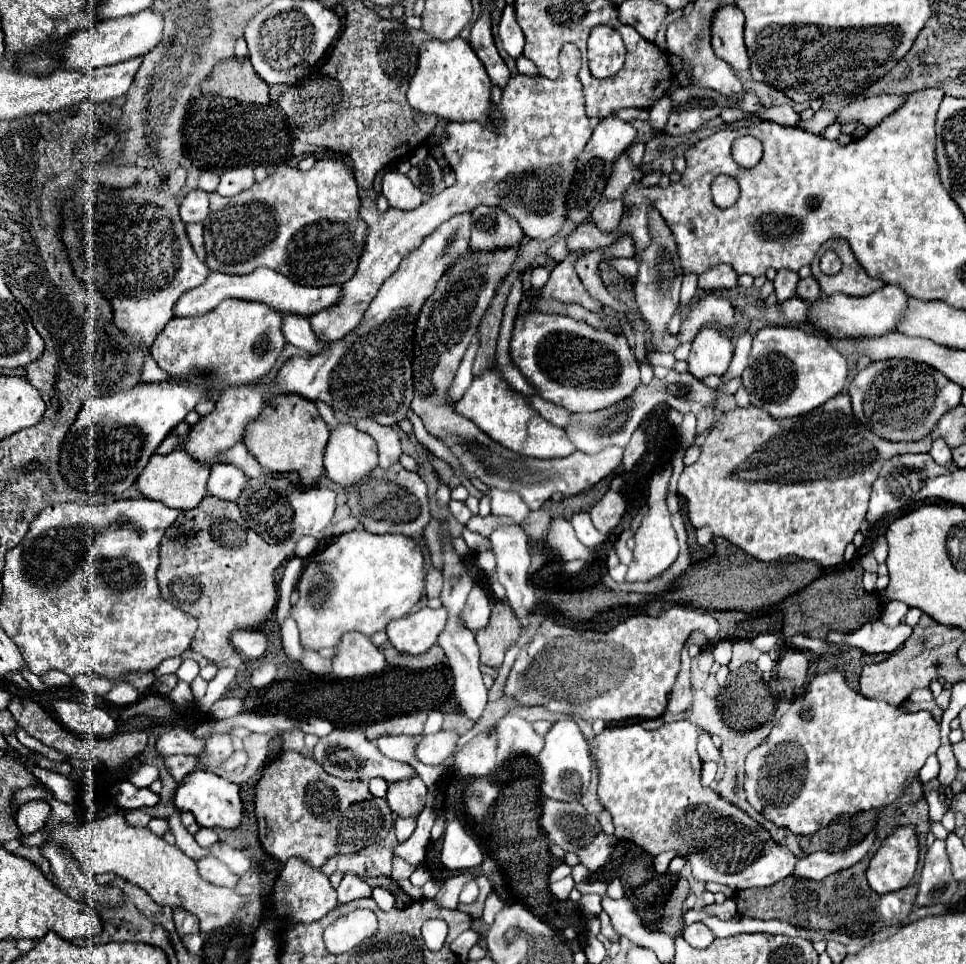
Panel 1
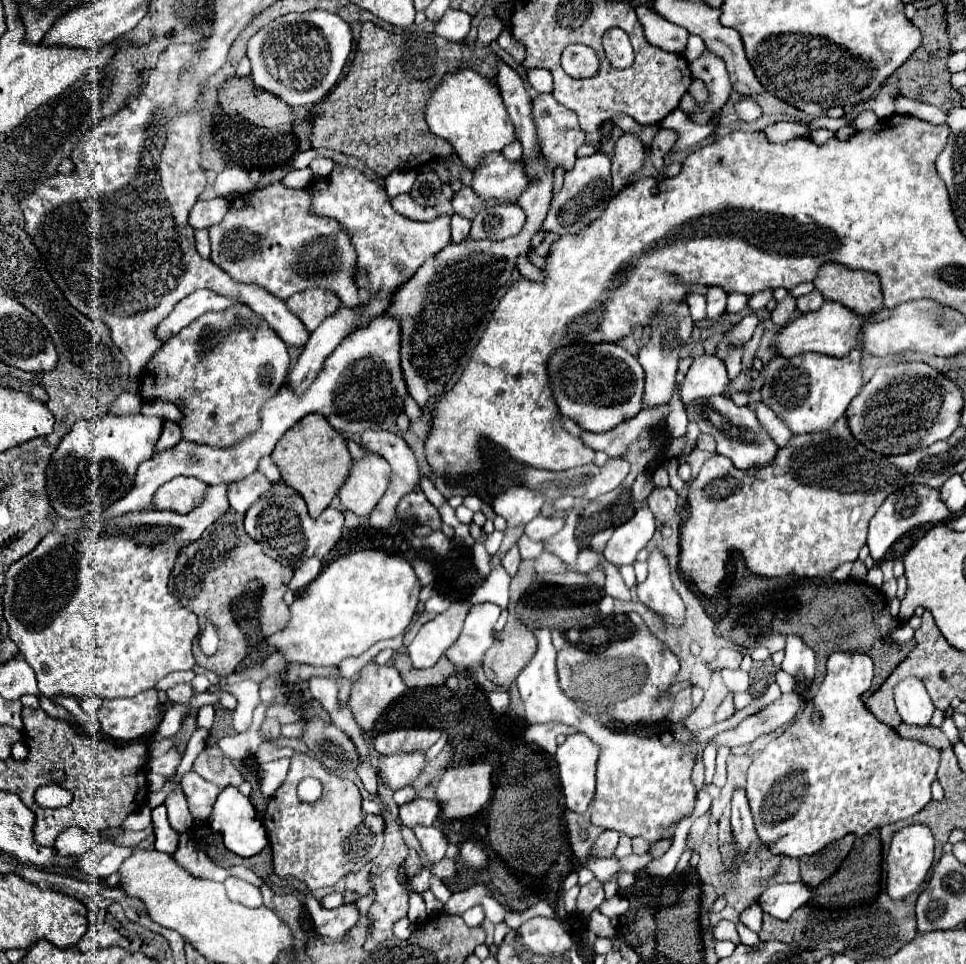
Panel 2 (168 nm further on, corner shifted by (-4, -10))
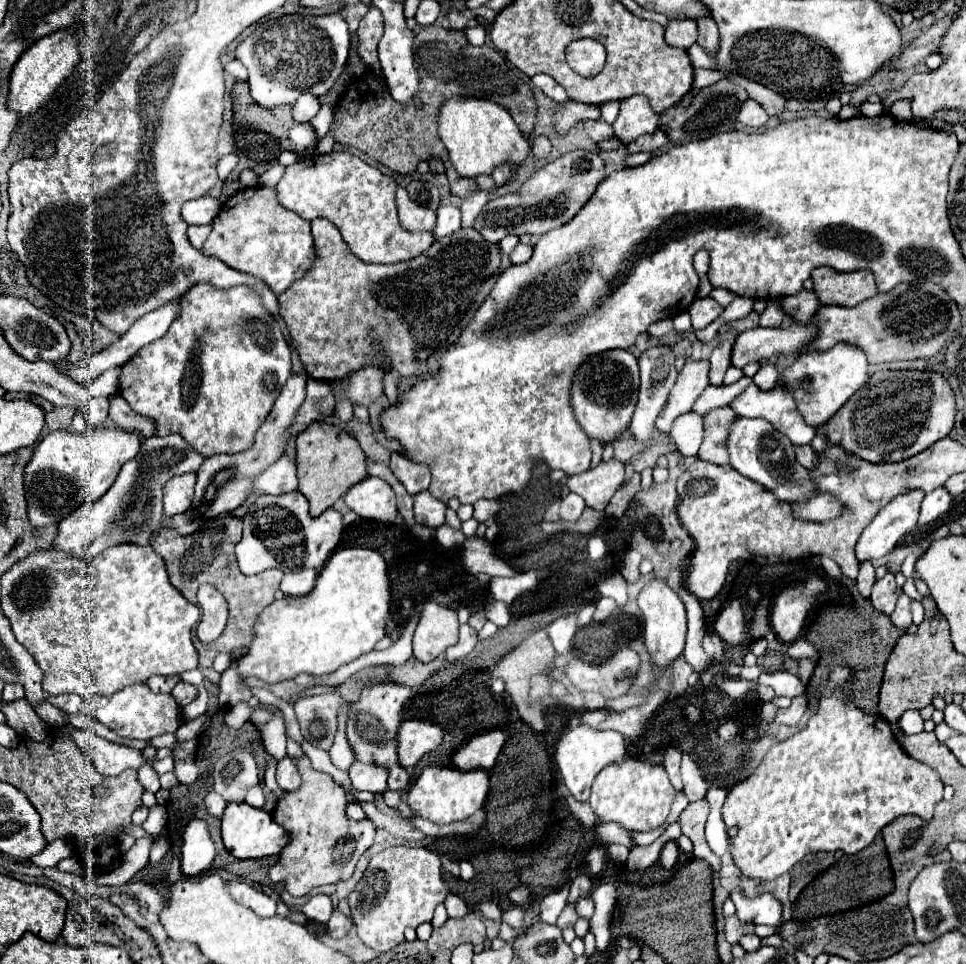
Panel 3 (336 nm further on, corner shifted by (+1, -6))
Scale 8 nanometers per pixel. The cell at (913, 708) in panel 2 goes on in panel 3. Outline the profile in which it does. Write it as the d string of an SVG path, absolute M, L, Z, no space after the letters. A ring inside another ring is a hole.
M907 710L901 718L899 718L899 726L905 734L917 734L923 730L923 718L919 714L919 710Z

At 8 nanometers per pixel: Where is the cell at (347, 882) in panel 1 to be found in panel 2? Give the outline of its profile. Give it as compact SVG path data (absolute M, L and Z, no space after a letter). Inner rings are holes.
M312 898L312 908L308 912L314 920L318 934L324 938L330 938L330 940L340 940L358 922L358 910L354 904L342 904L338 908L324 910Z

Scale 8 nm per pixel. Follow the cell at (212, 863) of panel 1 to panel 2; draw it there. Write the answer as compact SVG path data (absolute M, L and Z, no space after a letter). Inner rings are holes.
M228 878L224 886L226 886L230 900L244 902L246 906L262 906L262 892L254 884L244 882L240 878Z

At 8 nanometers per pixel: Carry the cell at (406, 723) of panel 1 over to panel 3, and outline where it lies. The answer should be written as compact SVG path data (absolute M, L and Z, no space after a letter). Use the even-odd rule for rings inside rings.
M401 724L397 730L397 758L401 766L415 766L421 756L435 750L443 740L437 724Z

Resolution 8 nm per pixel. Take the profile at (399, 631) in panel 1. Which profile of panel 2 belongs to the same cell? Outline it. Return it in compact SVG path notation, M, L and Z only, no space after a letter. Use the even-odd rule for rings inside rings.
M456 602L434 620L422 624L414 642L408 646L414 668L432 668L444 656L444 652L458 640L466 614L468 606Z

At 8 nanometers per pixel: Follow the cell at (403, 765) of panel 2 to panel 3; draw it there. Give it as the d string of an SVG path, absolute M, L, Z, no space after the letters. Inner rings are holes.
M355 760L349 768L349 778L355 790L367 790L367 792L385 792L387 790L387 774L389 770L379 764L365 764Z

